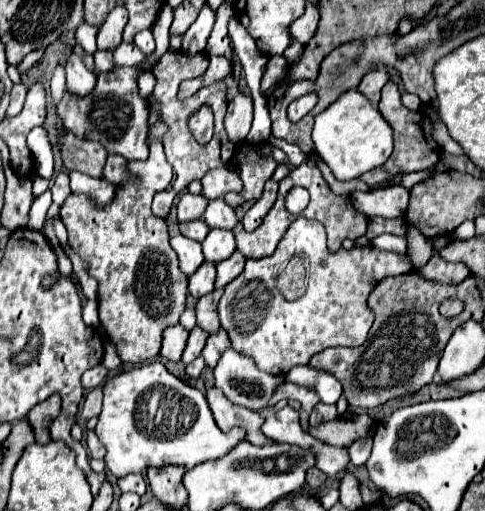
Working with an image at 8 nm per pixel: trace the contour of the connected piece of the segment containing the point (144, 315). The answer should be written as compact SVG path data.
M147 138L151 149L147 161L129 161L127 171L135 177L117 185L113 199L107 205L95 205L87 195L71 193L61 205L61 221L69 231L69 243L87 263L91 277L99 283L99 311L101 323L109 335L109 341L117 347L119 357L125 363L145 363L159 355L163 327L179 323L179 315L185 309L187 299L187 277L179 271L179 261L169 245L167 221L153 215L151 201L153 195L167 189L173 179L173 169L163 155L163 145L159 139Z

